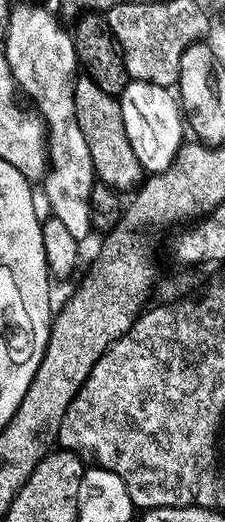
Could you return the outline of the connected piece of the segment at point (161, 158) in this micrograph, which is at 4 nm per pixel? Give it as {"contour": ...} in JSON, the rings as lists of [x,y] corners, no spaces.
{"contour":[[[129,80],[124,90],[119,93],[118,100],[126,139],[130,141],[134,155],[138,155],[141,170],[148,175],[166,171],[166,167],[170,167],[180,146],[186,141],[186,122],[173,90],[154,83]]]}

